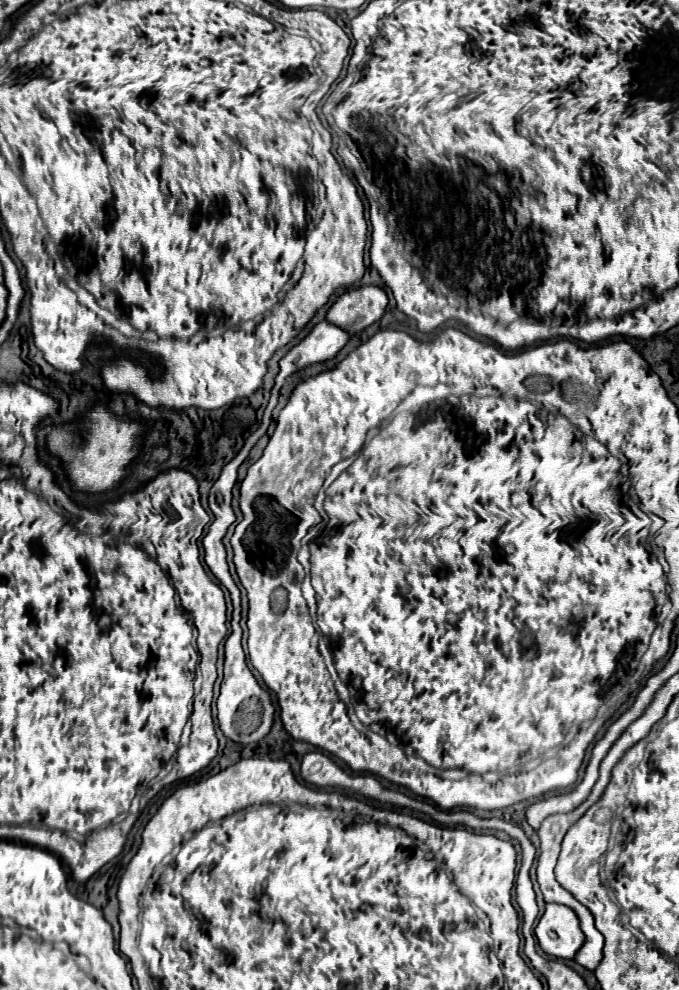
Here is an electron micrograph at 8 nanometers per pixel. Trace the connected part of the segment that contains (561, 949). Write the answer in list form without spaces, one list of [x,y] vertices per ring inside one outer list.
[[[546,904],[546,912],[538,922],[536,938],[540,948],[556,958],[574,958],[584,942],[578,916],[564,904]]]

